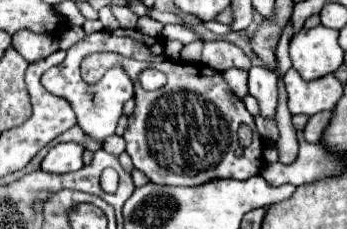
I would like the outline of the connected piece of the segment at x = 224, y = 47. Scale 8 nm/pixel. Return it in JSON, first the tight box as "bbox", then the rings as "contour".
{"bbox":[202,41,250,71],"contour":[[[208,41],[202,51],[202,65],[212,67],[216,71],[226,71],[230,67],[250,69],[250,59],[244,51],[228,41]]]}

